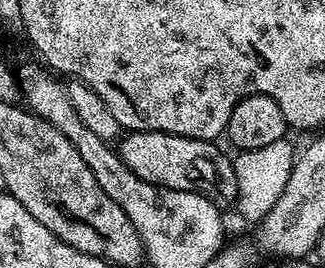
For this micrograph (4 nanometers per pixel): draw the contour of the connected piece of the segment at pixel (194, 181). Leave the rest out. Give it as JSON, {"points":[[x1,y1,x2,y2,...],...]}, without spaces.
{"points":[[143,129,126,132,120,145,119,156,123,164,147,183,164,189,198,193,214,203,232,202,236,198,237,180,233,162,227,157,225,161,224,155,212,141]]}

